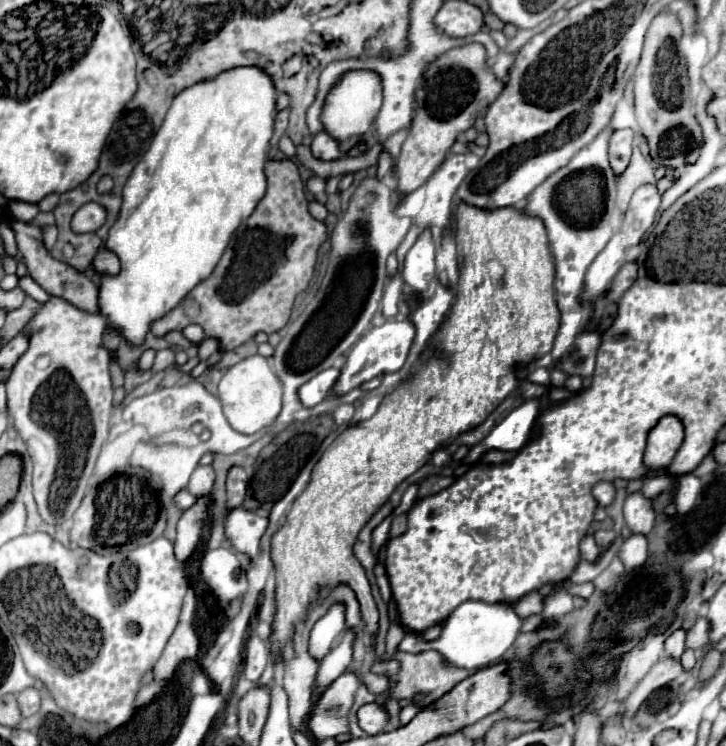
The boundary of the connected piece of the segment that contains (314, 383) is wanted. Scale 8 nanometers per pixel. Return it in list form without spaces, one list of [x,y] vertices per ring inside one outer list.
[[[325,369],[317,373],[313,379],[309,379],[307,383],[303,383],[297,395],[305,407],[313,407],[321,403],[323,399],[327,399],[329,387],[333,387],[335,381],[337,381],[337,369]]]

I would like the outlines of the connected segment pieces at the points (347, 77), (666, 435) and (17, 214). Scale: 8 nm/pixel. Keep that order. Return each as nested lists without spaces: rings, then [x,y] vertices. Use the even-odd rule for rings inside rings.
[[[369,69],[347,71],[331,87],[331,91],[325,97],[325,105],[323,105],[323,111],[321,111],[323,129],[337,143],[345,143],[345,141],[349,141],[353,137],[361,137],[373,127],[381,105],[383,105],[383,83],[381,83],[379,73],[369,71]]]
[[[665,415],[657,421],[657,425],[647,433],[647,449],[645,449],[645,477],[641,493],[647,499],[655,499],[657,495],[669,491],[673,477],[669,473],[669,465],[675,459],[681,443],[685,439],[685,429],[679,417]]]
[[[9,201],[8,209],[16,219],[24,222],[33,220],[39,213],[37,204],[21,201]]]

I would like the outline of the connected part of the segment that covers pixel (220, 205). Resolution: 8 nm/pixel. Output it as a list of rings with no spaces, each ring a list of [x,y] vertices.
[[[245,65],[245,67],[233,67],[227,69],[211,79],[199,81],[187,89],[183,89],[181,93],[175,95],[165,121],[161,125],[161,129],[155,133],[149,146],[149,151],[143,155],[143,159],[135,165],[133,173],[129,175],[125,187],[123,187],[123,215],[119,215],[117,223],[109,229],[109,237],[105,241],[105,247],[111,249],[113,253],[117,253],[119,261],[121,261],[121,273],[117,277],[103,277],[101,279],[101,287],[99,287],[99,313],[107,315],[107,323],[109,327],[121,329],[123,337],[133,343],[139,345],[143,343],[147,331],[151,329],[153,319],[159,319],[161,315],[169,313],[199,281],[207,279],[211,275],[211,271],[215,269],[217,261],[221,259],[233,231],[253,213],[253,209],[257,207],[257,203],[261,201],[261,197],[265,195],[265,161],[267,161],[267,149],[269,149],[269,139],[273,135],[273,127],[275,127],[275,115],[277,115],[277,89],[273,83],[273,77],[255,65]]]

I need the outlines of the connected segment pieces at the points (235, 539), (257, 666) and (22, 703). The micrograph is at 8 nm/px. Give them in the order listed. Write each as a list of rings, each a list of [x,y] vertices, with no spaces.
[[[243,507],[225,511],[225,519],[223,519],[225,539],[237,553],[249,557],[251,563],[257,555],[259,539],[265,527],[267,527],[267,519],[253,517],[253,513],[245,513]]]
[[[251,635],[247,643],[247,655],[245,655],[245,679],[259,679],[265,665],[269,663],[269,649],[265,641],[261,641],[257,635]]]
[[[29,687],[29,689],[25,689],[25,691],[21,691],[21,693],[19,693],[17,701],[19,701],[19,707],[21,707],[23,717],[31,717],[31,715],[35,715],[35,713],[39,711],[41,693],[39,693],[39,689]]]

